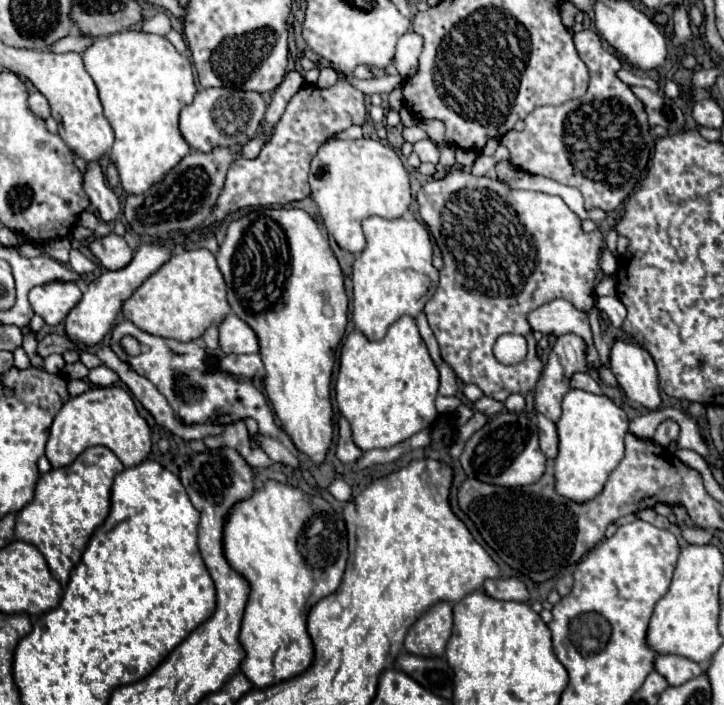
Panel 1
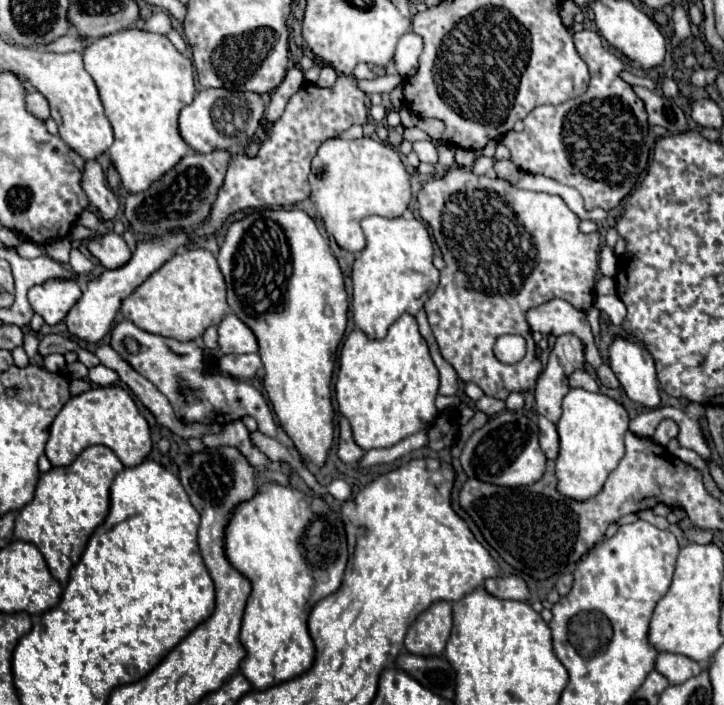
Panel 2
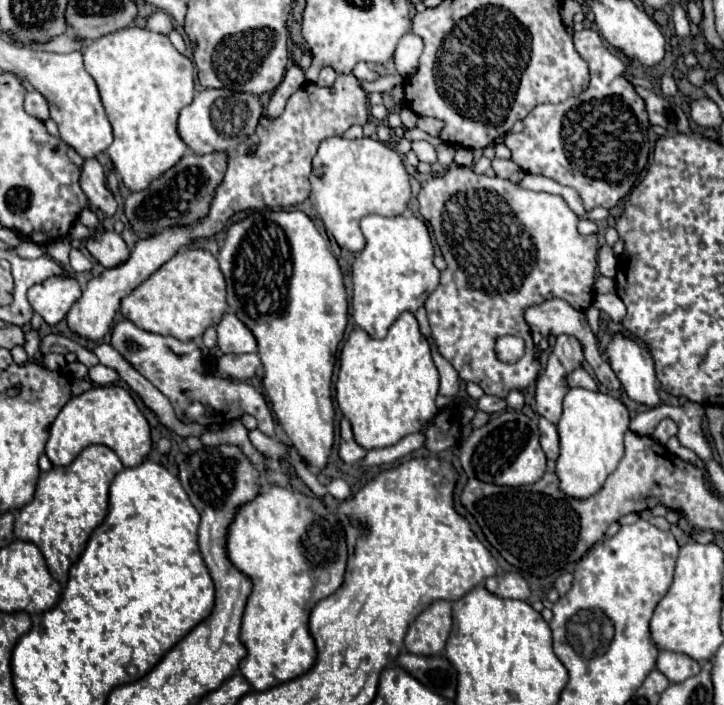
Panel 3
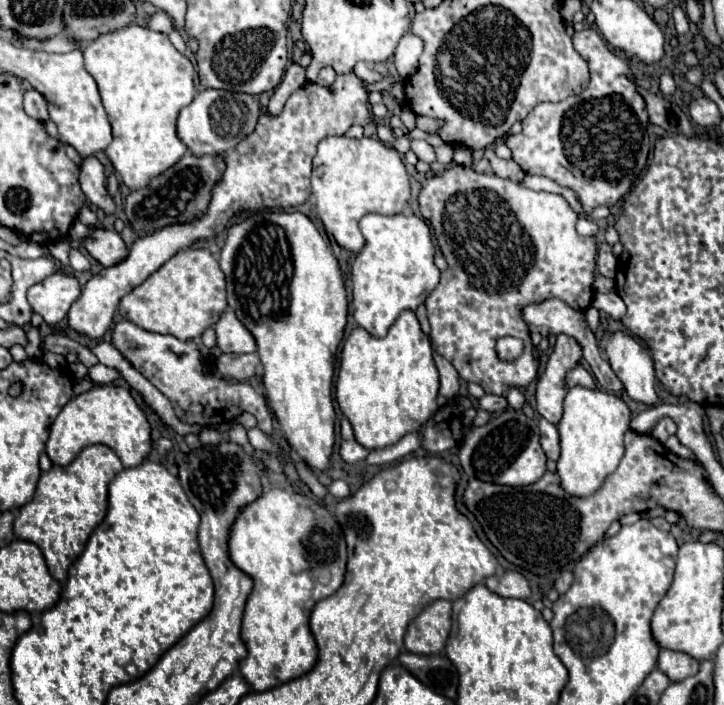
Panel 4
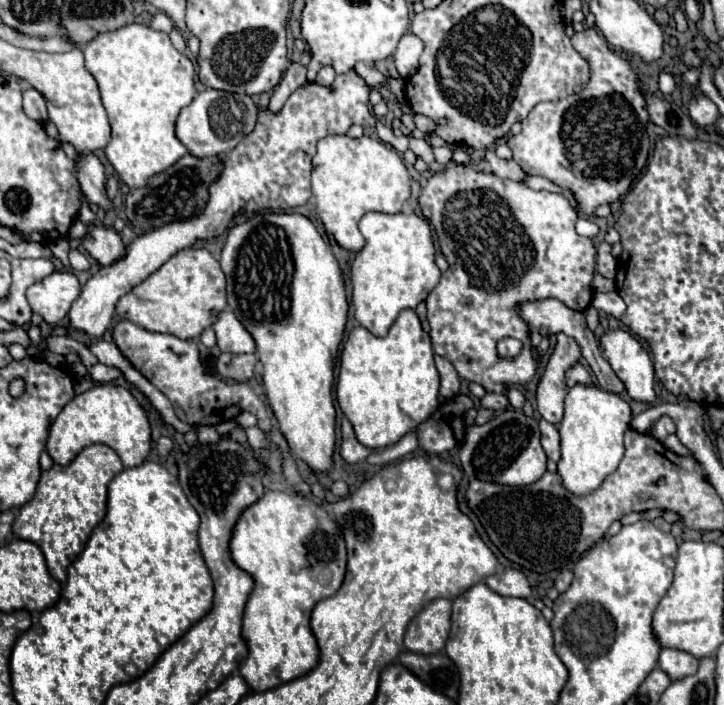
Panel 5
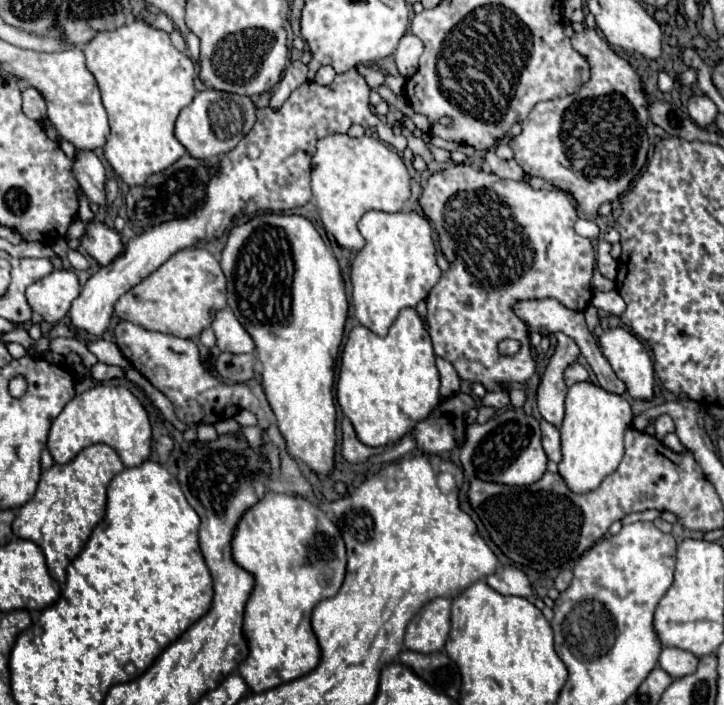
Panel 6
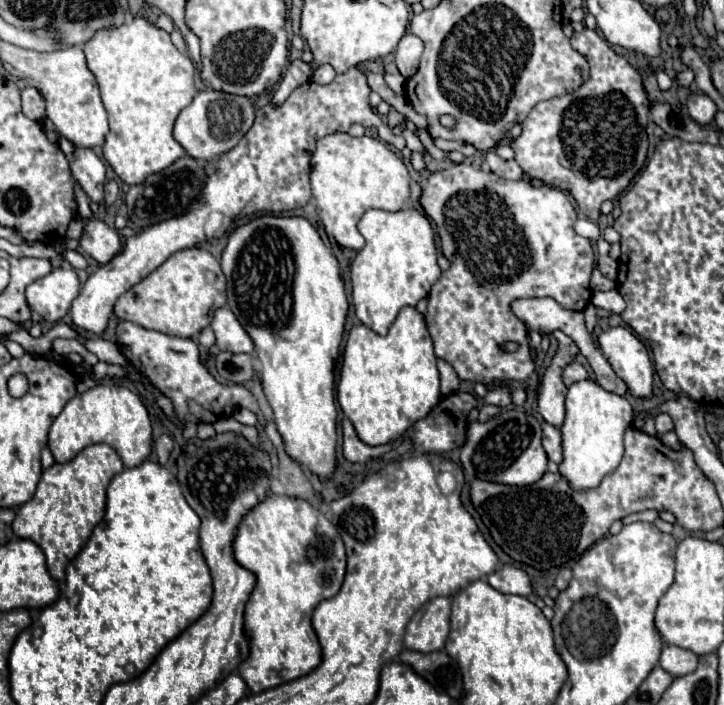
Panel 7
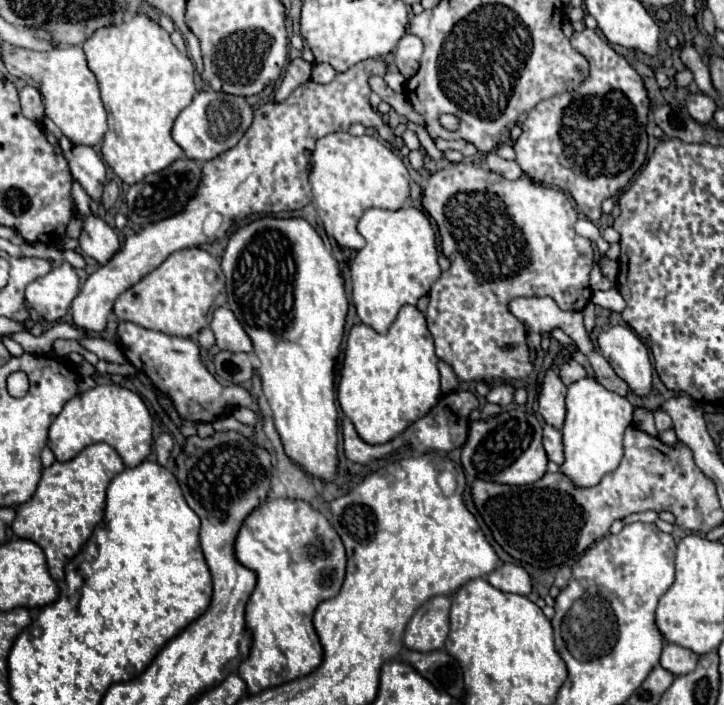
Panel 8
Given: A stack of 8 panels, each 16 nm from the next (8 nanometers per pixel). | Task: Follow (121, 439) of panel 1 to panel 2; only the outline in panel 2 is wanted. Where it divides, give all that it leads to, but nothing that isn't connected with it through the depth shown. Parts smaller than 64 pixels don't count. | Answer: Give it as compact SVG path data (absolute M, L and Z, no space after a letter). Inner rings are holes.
M92 386L88 392L70 398L50 426L46 456L54 468L68 466L82 450L96 444L108 446L126 468L144 462L148 456L152 448L150 428L140 416L128 390L120 386Z

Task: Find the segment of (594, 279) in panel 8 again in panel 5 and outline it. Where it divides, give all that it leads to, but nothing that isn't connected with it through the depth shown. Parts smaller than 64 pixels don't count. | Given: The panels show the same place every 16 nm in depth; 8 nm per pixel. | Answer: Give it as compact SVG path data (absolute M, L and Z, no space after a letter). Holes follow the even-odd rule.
M596 272L592 286L594 286L596 292L612 292L614 290L614 280L608 280L608 278L604 278L602 274Z

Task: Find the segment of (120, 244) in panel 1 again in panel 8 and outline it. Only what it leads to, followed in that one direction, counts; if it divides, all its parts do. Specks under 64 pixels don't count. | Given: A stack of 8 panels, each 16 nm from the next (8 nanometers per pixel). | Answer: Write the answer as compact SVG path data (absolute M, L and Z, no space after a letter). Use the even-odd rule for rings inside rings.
M98 216L84 218L84 230L78 240L80 248L100 264L106 264L120 250L118 234Z

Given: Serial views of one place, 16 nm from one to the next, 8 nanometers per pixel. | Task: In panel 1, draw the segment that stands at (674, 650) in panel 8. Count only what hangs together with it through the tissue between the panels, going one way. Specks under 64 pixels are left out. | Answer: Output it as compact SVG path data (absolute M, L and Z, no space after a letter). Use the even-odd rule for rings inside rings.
M672 654L656 656L654 668L656 672L660 672L666 678L670 686L680 686L702 674L702 668L696 662L682 658L682 656L672 656Z

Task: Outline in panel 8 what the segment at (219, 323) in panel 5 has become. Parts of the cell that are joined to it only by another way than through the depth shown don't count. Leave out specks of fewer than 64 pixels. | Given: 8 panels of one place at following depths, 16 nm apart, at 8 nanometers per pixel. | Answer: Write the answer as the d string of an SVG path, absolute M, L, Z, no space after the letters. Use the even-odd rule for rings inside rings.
M222 306L214 312L210 328L216 336L216 346L228 352L252 352L252 340L232 314L228 306Z

